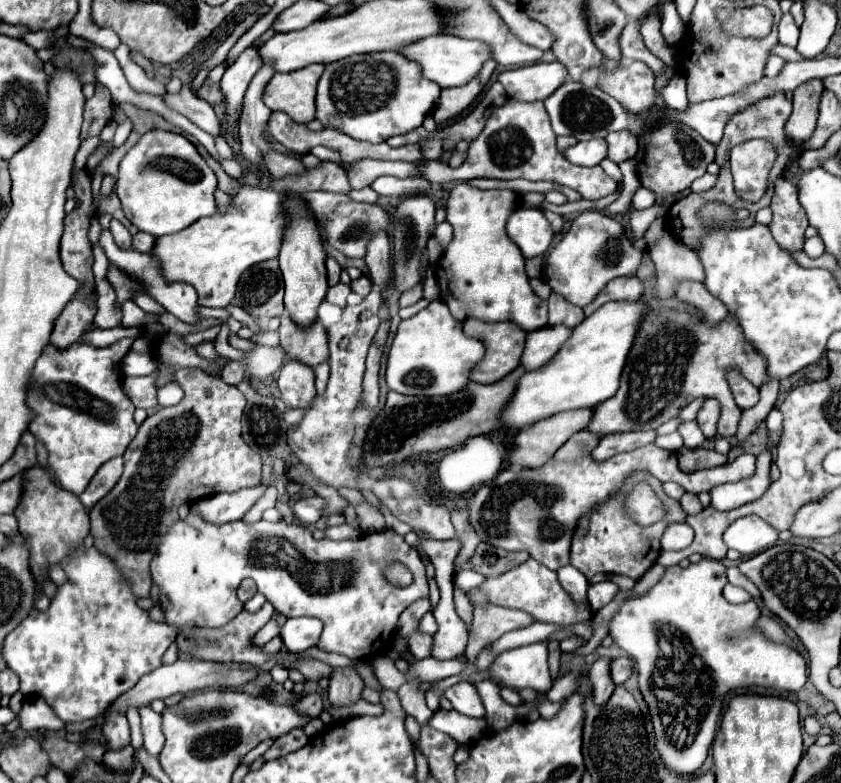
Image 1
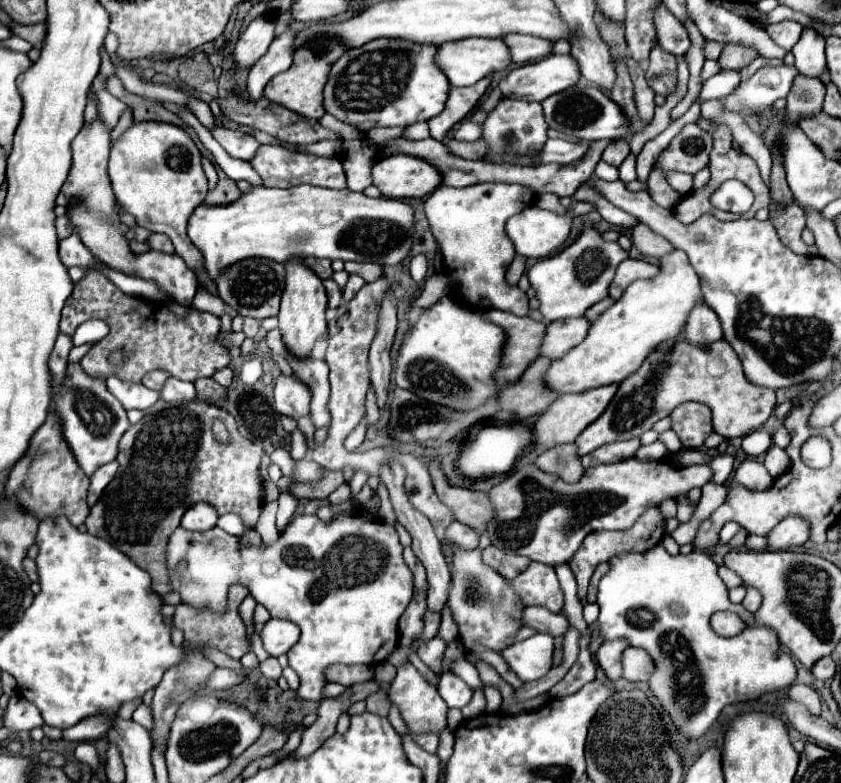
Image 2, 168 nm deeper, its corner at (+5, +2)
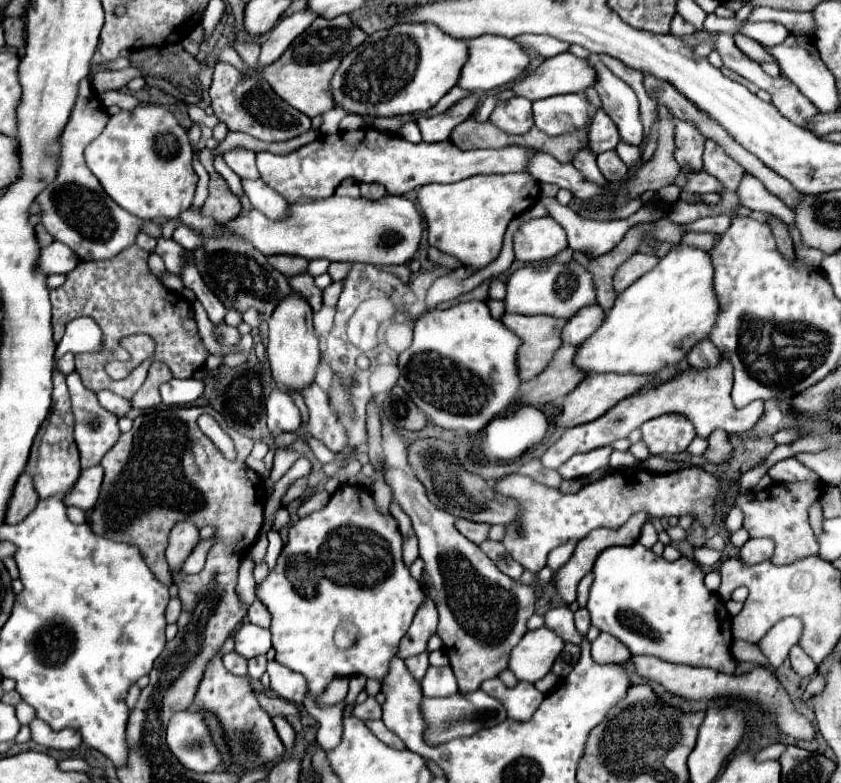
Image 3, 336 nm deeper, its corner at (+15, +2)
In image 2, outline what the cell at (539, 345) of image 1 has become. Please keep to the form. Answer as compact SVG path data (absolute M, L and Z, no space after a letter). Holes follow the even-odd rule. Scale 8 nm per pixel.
M581 316L581 318L567 318L567 320L557 320L547 326L547 334L541 346L541 356L549 356L557 360L559 356L565 356L575 344L583 342L587 336L591 322Z

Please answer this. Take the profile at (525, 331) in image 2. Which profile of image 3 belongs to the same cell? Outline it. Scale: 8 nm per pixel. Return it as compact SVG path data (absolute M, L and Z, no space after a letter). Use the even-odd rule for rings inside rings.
M507 312L503 314L501 322L521 338L521 346L517 350L517 368L521 382L527 382L537 376L541 368L545 368L545 364L553 358L553 352L561 346L559 332L565 320Z

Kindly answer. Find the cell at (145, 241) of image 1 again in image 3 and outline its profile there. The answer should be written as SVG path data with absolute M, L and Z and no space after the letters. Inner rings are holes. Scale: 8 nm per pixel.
M159 238L157 240L155 254L159 254L163 258L165 268L169 272L173 272L173 274L179 274L181 272L181 264L183 264L181 256L183 256L183 252L185 250L177 242L173 242L173 240L165 240L165 238Z

